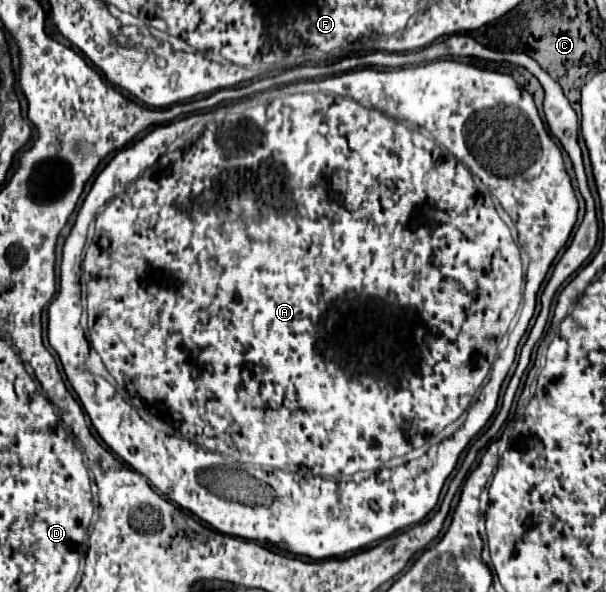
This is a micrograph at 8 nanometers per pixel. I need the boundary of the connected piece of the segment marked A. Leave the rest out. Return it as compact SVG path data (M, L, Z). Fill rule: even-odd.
M447 57L447 58L442 58L442 59L438 59L438 60L435 60L435 61L428 61L428 62L424 62L424 63L420 63L420 64L418 64L418 65L404 65L404 67L380 67L380 68L381 68L381 70L380 70L380 71L378 71L378 69L374 69L374 68L373 68L373 67L358 67L358 69L350 69L350 71L344 71L344 73L336 73L336 77L326 77L326 78L323 78L323 79L319 79L319 80L309 80L309 81L299 81L299 82L296 82L296 83L292 83L292 84L290 84L290 85L286 85L286 86L283 86L283 87L280 87L280 88L272 88L272 89L270 89L270 90L267 90L267 91L264 91L264 92L261 92L261 93L259 93L259 94L258 94L258 95L256 95L256 96L255 96L255 97L252 97L252 98L245 98L245 99L242 99L242 100L238 100L238 101L235 101L235 102L232 102L232 103L229 103L229 104L226 104L226 105L219 105L219 106L218 106L218 107L216 107L216 108L214 108L214 109L211 109L211 110L210 110L210 111L206 111L206 112L202 112L202 113L194 113L194 114L191 114L191 115L189 115L189 116L186 116L186 117L184 117L184 118L182 118L182 119L180 119L180 121L174 121L174 123L170 123L170 125L162 125L162 127L156 127L156 129L154 129L154 131L152 131L152 133L148 133L148 135L146 135L146 137L144 137L144 139L140 139L140 141L138 141L138 143L134 143L134 145L130 145L130 147L126 147L126 149L122 149L122 151L118 151L118 153L116 153L116 155L114 155L114 159L112 159L112 161L110 161L110 163L108 163L108 165L106 165L106 167L104 167L104 169L102 169L102 171L100 171L100 175L98 175L98 177L96 177L96 181L94 181L94 185L92 185L92 189L90 189L90 193L88 193L88 197L86 197L86 199L84 199L84 205L82 205L82 207L80 207L80 211L78 211L78 215L77 215L77 217L76 217L76 223L74 223L74 227L72 227L72 233L70 233L70 235L68 235L68 239L66 239L66 241L65 241L65 243L64 243L64 249L62 249L62 263L60 263L60 291L58 291L58 295L56 295L56 297L54 297L54 301L52 301L52 303L50 303L50 307L48 307L48 341L50 341L50 345L52 345L52 347L54 347L54 351L56 351L56 353L58 353L58 357L60 357L60 361L62 361L62 367L64 367L64 373L66 373L66 377L68 377L68 381L70 381L70 385L72 385L72 389L74 389L74 391L76 391L76 395L78 395L78 399L80 399L80 403L82 403L82 407L84 407L84 411L86 411L86 413L88 413L88 417L90 417L90 421L92 421L92 425L94 425L94 429L96 429L96 431L98 431L98 435L100 435L100 437L102 437L102 441L104 441L104 443L106 443L106 445L108 445L108 447L110 447L110 449L112 449L112 452L113 452L113 453L116 453L116 455L118 455L118 456L119 456L119 457L120 457L120 458L121 458L121 459L122 459L122 460L123 460L123 461L125 461L125 462L127 462L127 464L128 464L128 465L130 465L130 467L132 467L132 469L134 469L134 471L138 471L138 473L142 473L142 475L144 475L144 477L148 477L148 479L150 479L150 483L152 483L152 485L154 485L154 487L156 487L156 489L158 489L158 491L160 491L160 493L164 493L164 495L166 495L166 497L168 497L168 499L170 499L170 501L174 501L174 503L178 503L178 505L180 505L180 507L184 507L184 509L188 509L188 511L192 511L192 513L194 513L194 515L198 515L198 517L200 517L200 519L202 519L202 521L206 521L206 523L208 523L208 525L212 525L212 527L214 527L214 529L216 529L216 531L220 531L220 533L226 533L226 535L232 535L232 537L242 537L242 539L250 539L250 541L258 541L258 543L272 543L272 545L276 545L276 547L280 547L280 549L284 549L284 551L288 551L288 553L294 553L294 555L302 555L302 557L308 557L308 559L314 559L314 561L318 561L318 559L326 559L326 557L338 557L338 555L346 555L346 553L352 553L352 551L358 551L358 549L362 549L362 547L366 547L366 545L372 545L372 543L376 543L376 541L382 541L382 539L386 539L386 537L390 537L390 535L392 535L392 533L396 533L396 531L402 531L402 529L406 529L406 527L410 527L410 525L416 525L416 523L420 523L420 521L422 521L422 519L424 519L424 517L426 517L426 518L425 518L425 519L424 519L424 520L423 520L423 521L424 521L424 522L426 522L426 521L428 521L428 519L430 519L430 517L432 517L432 515L434 515L434 513L436 513L436 511L437 511L437 510L438 510L438 509L439 509L439 507L440 507L440 504L441 504L441 502L442 502L442 501L443 501L443 499L444 499L444 497L445 497L445 495L446 495L446 493L447 493L447 490L448 490L448 488L449 488L449 484L450 484L450 482L451 482L451 481L452 481L452 479L453 479L453 478L454 478L454 477L455 477L455 475L456 475L456 474L457 474L457 472L458 472L458 470L459 470L459 469L460 469L460 467L461 467L461 465L462 465L462 463L463 463L463 461L464 461L464 459L465 459L465 457L466 457L466 455L467 455L467 452L468 452L468 449L469 449L469 447L467 447L467 448L466 448L466 449L465 449L465 450L464 450L464 447L466 447L466 445L468 445L468 443L470 443L470 439L472 439L472 437L474 437L474 435L476 435L476 433L478 433L478 431L480 431L480 429L482 429L482 427L484 427L484 425L486 425L486 423L487 423L487 425L486 425L486 426L485 426L485 427L484 427L484 428L483 428L483 429L482 429L482 430L481 430L481 432L480 432L480 434L479 434L479 435L481 435L481 434L482 434L482 433L484 433L484 432L485 432L485 431L486 431L486 430L487 430L487 429L488 429L488 427L489 427L489 426L490 426L490 425L491 425L491 423L492 423L492 422L493 422L493 420L494 420L494 418L495 418L495 415L496 415L496 414L494 414L494 415L493 415L493 416L492 416L492 413L494 413L494 409L496 409L496 403L498 403L498 405L497 405L497 411L498 411L498 410L499 410L499 409L500 409L500 407L501 407L501 404L502 404L502 401L503 401L503 396L504 396L504 393L505 393L505 391L506 391L506 388L507 388L507 386L508 386L508 383L509 383L509 381L510 381L510 379L511 379L511 377L512 377L512 375L513 375L513 374L514 374L514 371L515 371L515 369L516 369L516 367L517 367L517 363L518 363L518 359L519 359L519 356L520 356L520 352L521 352L521 349L522 349L522 347L523 347L523 345L524 345L524 344L525 344L525 342L526 342L526 341L527 341L527 338L528 338L528 335L529 335L529 333L530 333L530 330L531 330L531 329L532 329L532 327L533 327L533 325L534 325L534 323L535 323L535 320L536 320L536 318L537 318L537 316L538 316L538 315L539 315L539 313L540 313L540 311L541 311L541 301L540 301L540 296L541 296L541 294L542 294L542 292L543 292L543 290L544 290L544 288L545 288L545 286L546 286L546 283L548 283L548 281L549 281L549 279L550 279L550 277L551 277L551 276L552 276L552 273L553 273L553 270L554 270L554 267L555 267L555 265L556 265L556 263L557 263L557 261L559 261L559 260L560 260L560 258L561 258L561 257L562 257L562 255L563 255L563 253L564 253L564 251L565 251L565 250L566 250L566 249L567 249L567 247L568 247L568 246L569 246L569 245L570 245L570 243L571 243L571 242L572 242L572 239L573 239L573 237L574 237L574 235L575 235L575 233L576 233L576 231L577 231L577 230L578 230L578 227L579 227L579 225L580 225L580 223L581 223L581 222L582 222L582 219L583 219L583 217L584 217L584 215L585 215L585 201L584 201L584 199L583 199L583 198L582 198L582 196L581 196L581 194L580 194L580 192L579 192L579 190L578 190L578 187L577 187L577 181L576 181L576 177L575 177L575 173L574 173L574 170L573 170L573 166L572 166L572 163L571 163L571 161L570 161L570 158L569 158L569 157L568 157L568 155L567 155L567 153L566 153L566 152L565 152L565 151L560 151L560 149L562 149L562 147L561 147L561 145L560 145L560 143L559 143L559 142L558 142L558 141L557 141L557 139L556 139L556 138L553 138L553 139L554 139L554 141L555 141L555 143L554 143L554 141L552 141L552 139L550 139L550 135L548 135L548 131L546 131L546 129L544 129L544 123L542 123L542 119L540 119L540 115L538 115L538 109L536 109L536 105L534 105L534 99L532 99L532 95L530 95L530 93L524 93L524 97L522 97L522 87L520 87L520 85L518 85L518 83L516 83L516 81L514 81L514 79L512 79L512 77L510 77L510 75L502 75L502 73L496 73L496 71L490 71L490 70L484 70L484 69L478 69L478 67L474 67L474 65L469 65L469 64L466 64L466 63L462 63L462 62L459 62L459 61L457 61L457 60L454 60L454 59L452 59L452 60L450 60L450 59L448 59L448 57ZM84 313L86 313L86 314L87 314L87 317L88 317L88 322L87 322L87 329L84 329L84 328L83 328L83 330L84 330L84 331L85 331L85 335L84 335L84 331L82 331L82 327L80 327L80 325L81 325L81 319L80 319L80 315L83 315L83 314L84 314ZM160 409L166 409L166 411L168 411L168 415L170 415L170 417L168 417L168 423L167 423L167 421L166 421L166 420L165 420L165 419L163 419L163 418L162 418L162 417L159 417L159 416L158 416L158 415L154 415L154 414L152 414L152 413L149 413L149 411L160 411Z

